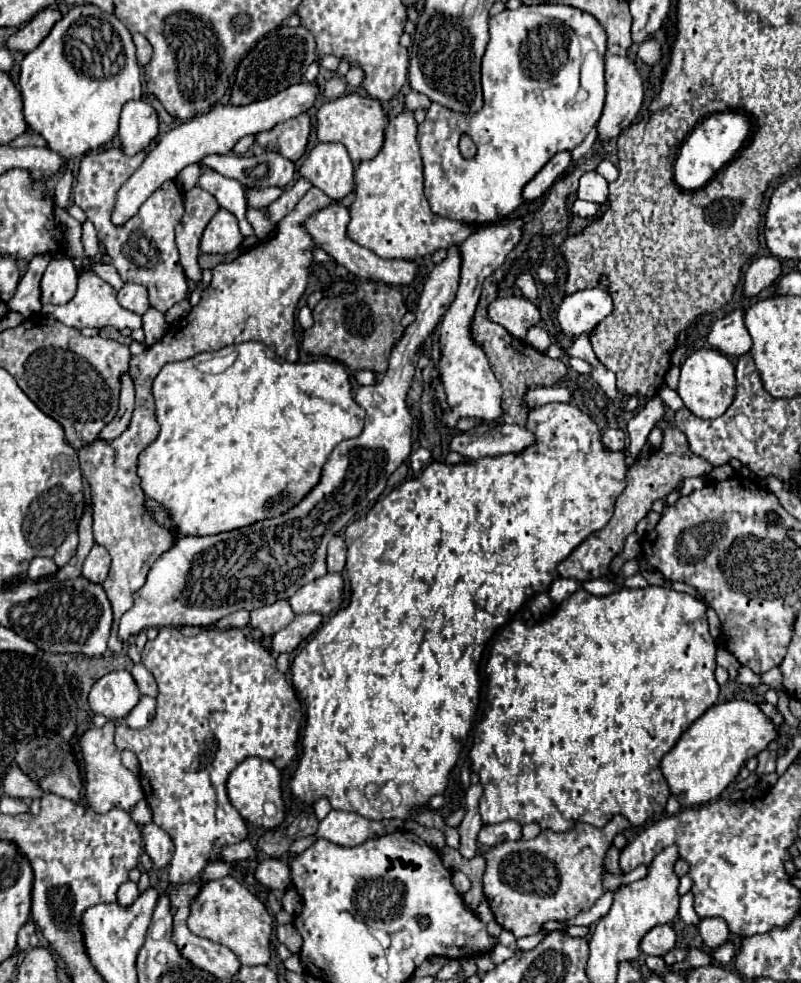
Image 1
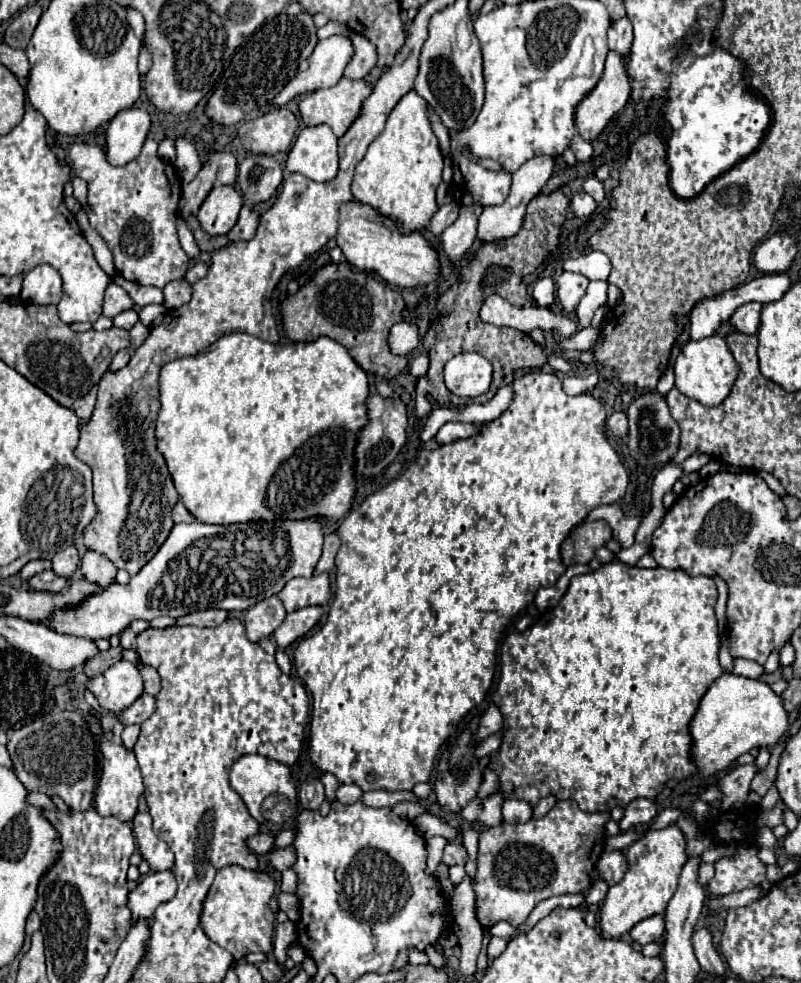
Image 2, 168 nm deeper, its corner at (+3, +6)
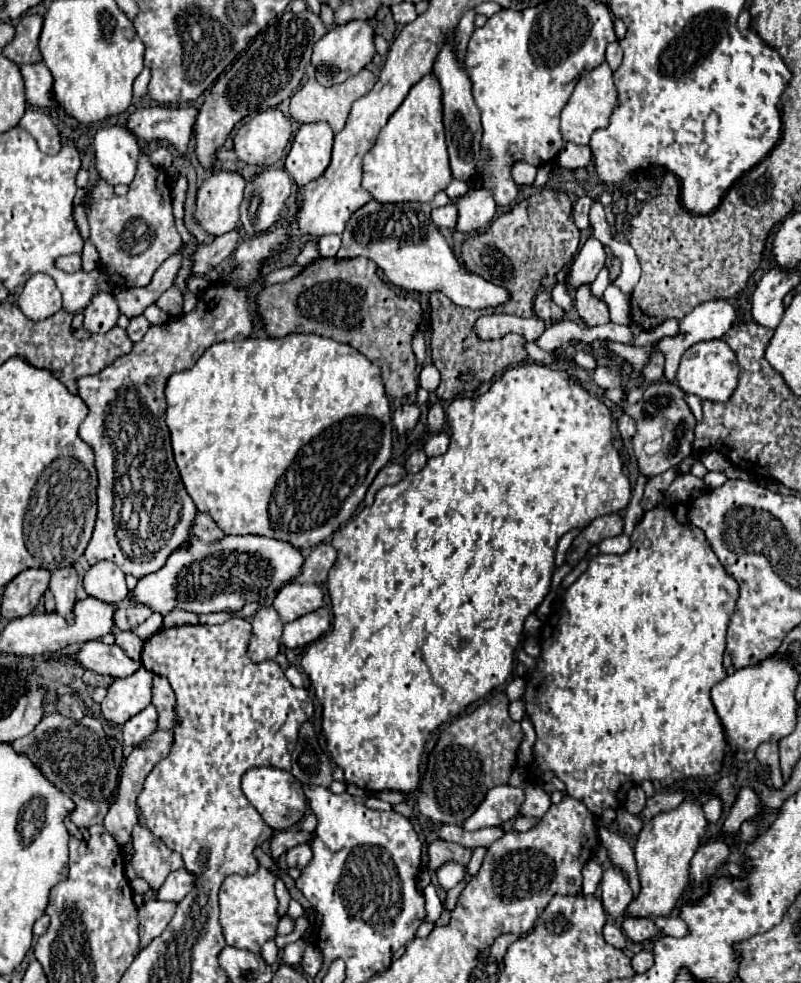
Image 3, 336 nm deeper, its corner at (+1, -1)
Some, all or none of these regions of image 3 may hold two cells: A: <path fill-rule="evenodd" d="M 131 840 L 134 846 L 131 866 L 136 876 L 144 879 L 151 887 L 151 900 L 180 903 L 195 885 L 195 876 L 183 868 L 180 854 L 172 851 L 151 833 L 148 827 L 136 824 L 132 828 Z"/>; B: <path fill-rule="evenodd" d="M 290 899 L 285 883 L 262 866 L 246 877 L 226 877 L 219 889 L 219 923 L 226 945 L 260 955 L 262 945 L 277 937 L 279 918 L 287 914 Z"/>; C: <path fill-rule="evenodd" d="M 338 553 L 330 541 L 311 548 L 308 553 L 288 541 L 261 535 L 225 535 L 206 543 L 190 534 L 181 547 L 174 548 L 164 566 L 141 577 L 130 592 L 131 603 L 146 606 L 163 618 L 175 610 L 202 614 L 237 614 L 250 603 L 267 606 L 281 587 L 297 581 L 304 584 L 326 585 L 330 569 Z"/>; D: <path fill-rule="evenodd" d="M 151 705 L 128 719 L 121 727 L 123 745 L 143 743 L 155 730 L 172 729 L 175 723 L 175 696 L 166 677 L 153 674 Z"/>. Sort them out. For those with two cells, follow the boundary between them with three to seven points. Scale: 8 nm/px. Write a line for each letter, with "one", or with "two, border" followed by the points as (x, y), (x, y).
A: two, border (182, 868), (173, 870), (159, 887), (151, 891)
B: two, border (277, 878), (274, 881), (274, 895), (277, 901), (276, 914), (278, 918)
C: two, border (306, 553), (304, 565), (296, 580)
D: two, border (151, 703), (157, 713), (157, 729)

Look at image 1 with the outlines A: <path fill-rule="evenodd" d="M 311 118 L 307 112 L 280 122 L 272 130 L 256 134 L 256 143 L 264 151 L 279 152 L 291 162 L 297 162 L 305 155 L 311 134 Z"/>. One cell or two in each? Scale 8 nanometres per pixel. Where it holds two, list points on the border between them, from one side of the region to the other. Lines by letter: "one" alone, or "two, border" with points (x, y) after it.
A: one

